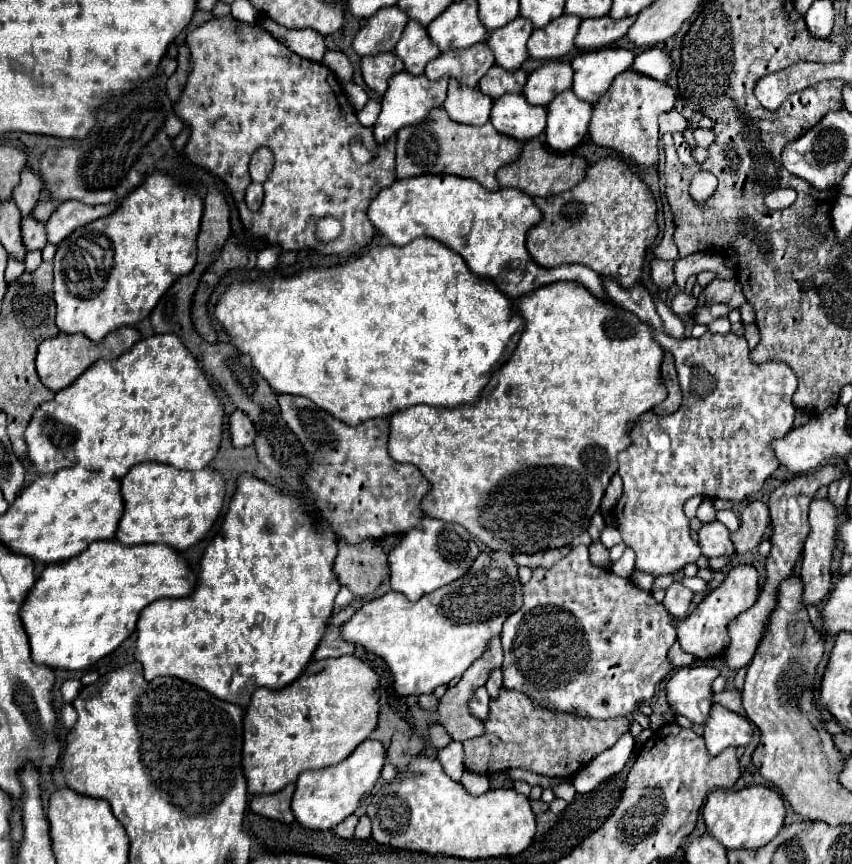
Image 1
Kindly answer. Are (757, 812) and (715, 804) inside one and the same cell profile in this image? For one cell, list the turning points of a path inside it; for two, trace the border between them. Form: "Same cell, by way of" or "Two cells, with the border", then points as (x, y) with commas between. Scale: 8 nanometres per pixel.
Same cell, by way of (749, 807)

